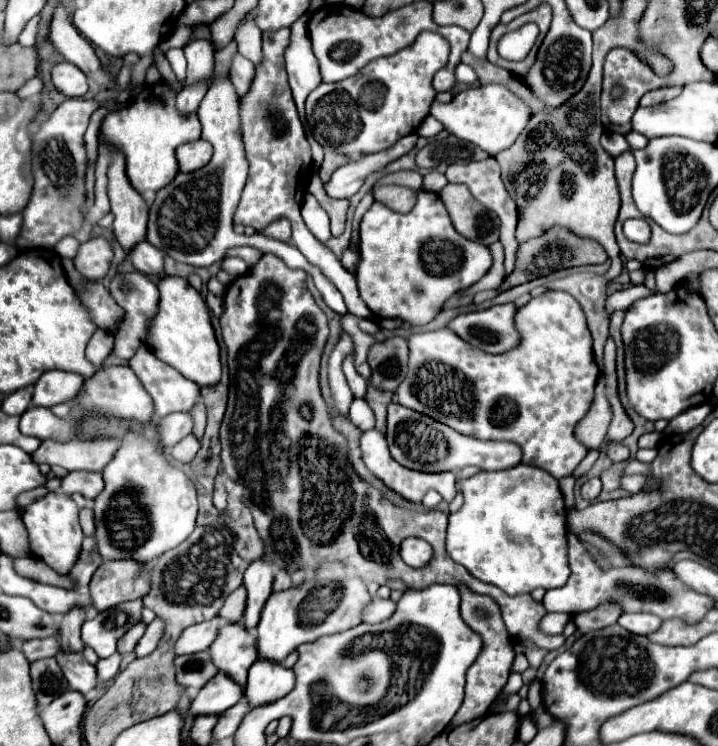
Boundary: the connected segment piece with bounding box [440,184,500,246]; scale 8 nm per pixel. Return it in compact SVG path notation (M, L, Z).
M452 184L442 188L440 200L444 202L450 214L454 228L458 228L462 236L486 246L498 240L498 228L500 228L498 216L494 216L494 212L490 210L484 210L482 204L474 200L474 196L466 186Z

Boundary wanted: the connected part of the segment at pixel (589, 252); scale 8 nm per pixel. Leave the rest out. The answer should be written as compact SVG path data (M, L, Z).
M550 228L550 232L530 238L528 242L522 242L518 246L514 272L510 274L510 278L504 280L504 284L498 288L498 292L504 292L518 284L548 276L562 268L574 268L574 266L584 266L584 264L604 264L606 260L608 260L608 254L596 240L586 240L584 236L574 236L574 232L570 232L568 228Z

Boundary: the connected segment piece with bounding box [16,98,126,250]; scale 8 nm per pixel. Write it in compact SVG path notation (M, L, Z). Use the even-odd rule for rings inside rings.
M68 98L64 100L48 118L46 124L40 126L40 130L34 134L34 146L32 146L32 172L36 178L30 204L24 208L24 224L22 232L16 240L18 250L34 250L34 248L54 248L64 236L76 234L86 216L80 212L82 204L86 200L86 168L88 168L88 156L84 146L84 132L88 128L90 116L100 106L106 106L108 110L122 110L124 104L118 104L116 98L106 98L104 102L98 102L94 98ZM52 162L52 172L50 172ZM72 204L72 212L70 212Z

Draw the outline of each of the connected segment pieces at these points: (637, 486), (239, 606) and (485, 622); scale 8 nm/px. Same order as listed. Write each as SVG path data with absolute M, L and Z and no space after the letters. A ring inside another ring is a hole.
M640 474L624 476L624 478L622 478L622 486L624 486L624 490L628 490L630 494L640 492L640 490L644 488L644 484L646 484L646 476L640 476Z
M238 586L224 602L222 610L220 610L220 616L228 622L238 622L242 620L242 610L246 608L246 588L244 586Z
M458 588L458 590L460 590L460 596L462 596L460 614L462 614L464 622L474 632L478 632L482 636L484 648L482 648L482 654L478 656L478 660L474 662L474 666L468 670L466 696L464 696L464 702L462 702L460 710L456 712L456 716L450 722L452 728L456 728L460 724L466 724L466 722L470 722L474 718L480 718L480 716L484 716L488 712L488 708L492 706L496 696L506 686L506 680L508 680L508 674L510 674L510 668L512 668L512 662L514 662L514 646L512 646L512 640L508 636L506 628L504 628L498 604L490 596L480 596L480 594L474 594L474 592L466 590L466 588ZM476 610L492 610L492 612L486 612L484 616L480 616Z

